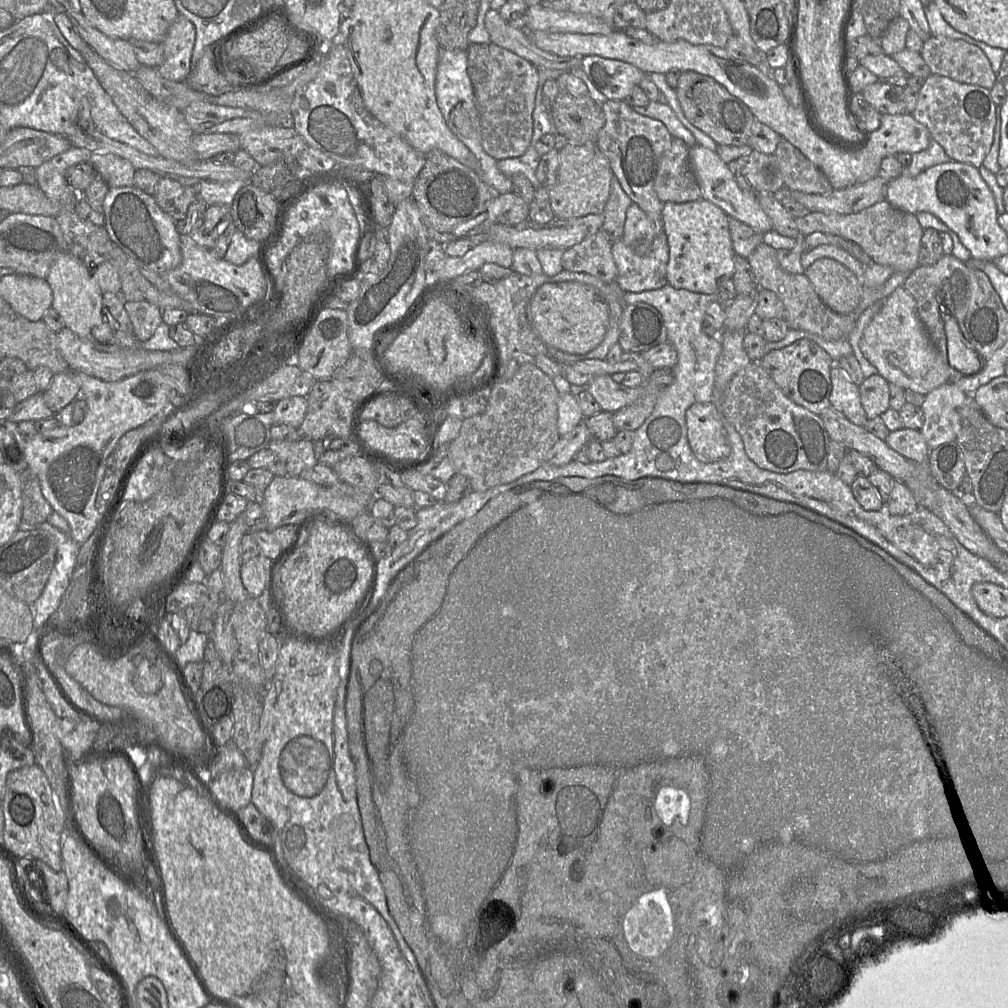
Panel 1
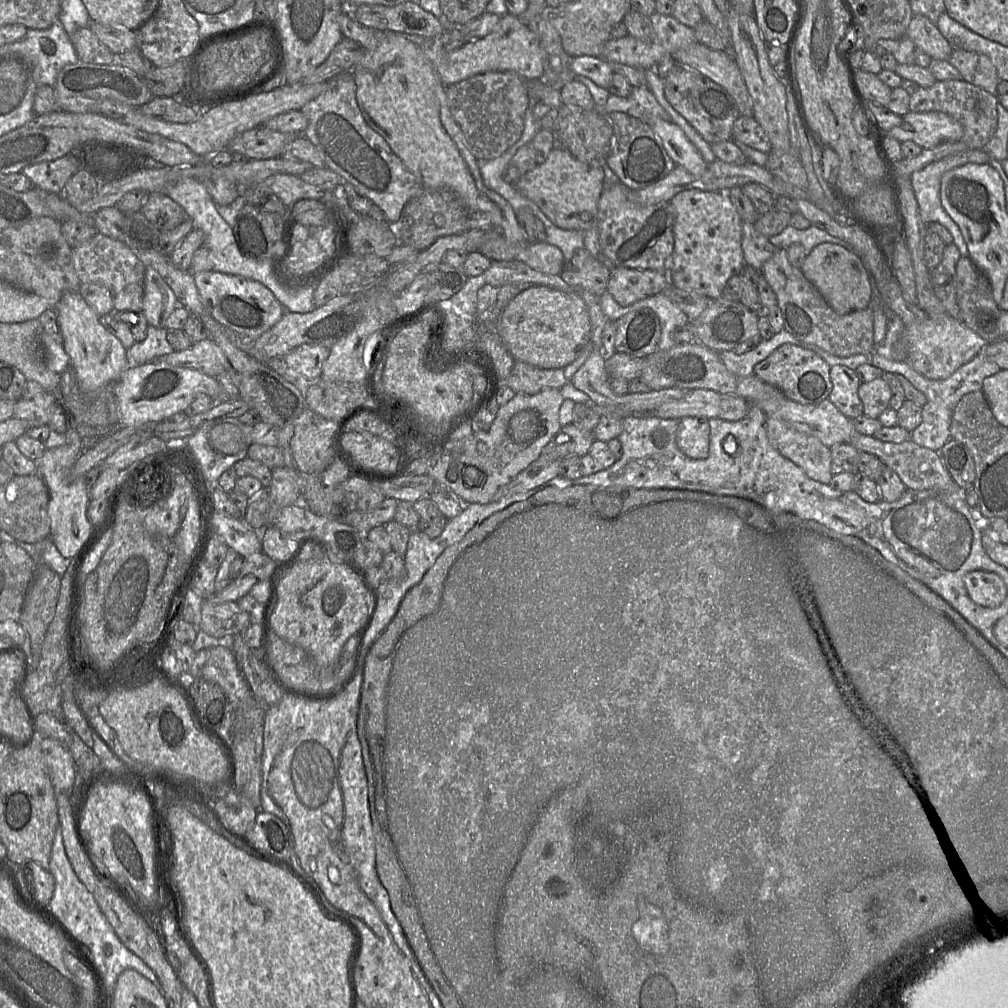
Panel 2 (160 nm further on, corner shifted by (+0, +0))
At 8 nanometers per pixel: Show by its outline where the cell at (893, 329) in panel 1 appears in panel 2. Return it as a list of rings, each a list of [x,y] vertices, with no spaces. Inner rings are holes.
[[[946,312],[928,315],[919,324],[905,327],[909,338],[909,355],[907,360],[912,368],[932,380],[950,377],[958,368],[973,359],[988,344],[981,336],[968,328],[961,319],[950,317]]]

